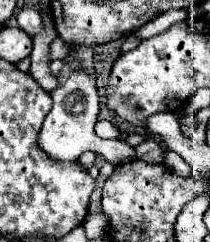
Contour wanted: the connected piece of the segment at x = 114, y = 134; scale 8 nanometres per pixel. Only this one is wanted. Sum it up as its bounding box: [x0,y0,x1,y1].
[96,119,120,139]

